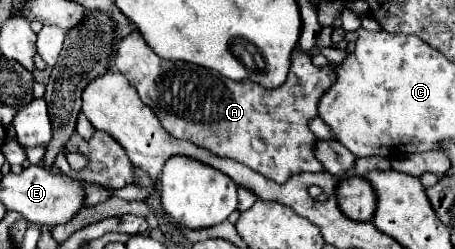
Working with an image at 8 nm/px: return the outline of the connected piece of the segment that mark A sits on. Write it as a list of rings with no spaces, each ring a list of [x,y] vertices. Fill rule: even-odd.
[[[140,31],[130,33],[118,43],[116,67],[122,75],[126,75],[128,83],[136,89],[138,97],[158,115],[164,129],[176,139],[192,141],[194,145],[204,147],[218,157],[228,157],[238,163],[244,163],[256,173],[262,173],[264,177],[276,183],[284,183],[294,173],[322,171],[320,161],[312,153],[312,145],[316,137],[310,131],[308,123],[310,119],[318,117],[318,101],[324,95],[326,87],[334,83],[334,67],[330,65],[322,69],[314,67],[310,57],[300,49],[294,49],[292,69],[288,73],[286,83],[278,89],[264,89],[250,81],[230,81],[218,75],[216,71],[212,73],[210,69],[204,69],[192,63],[164,61],[144,43],[144,37],[140,35]]]

